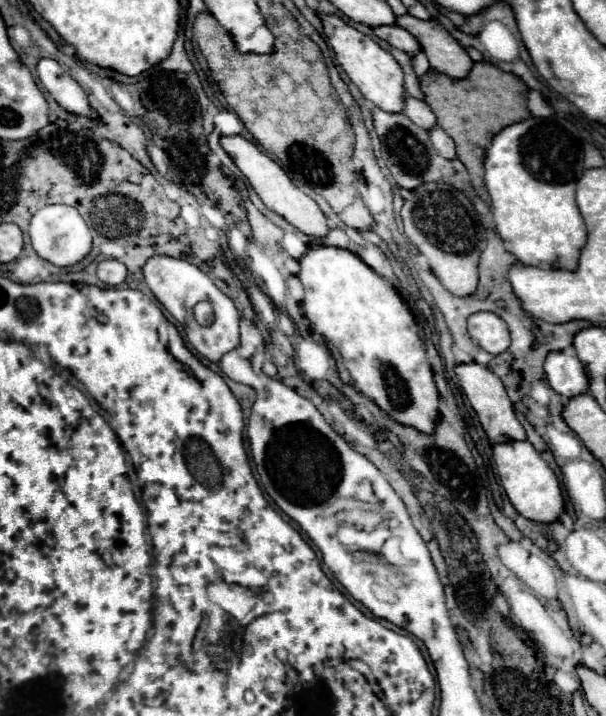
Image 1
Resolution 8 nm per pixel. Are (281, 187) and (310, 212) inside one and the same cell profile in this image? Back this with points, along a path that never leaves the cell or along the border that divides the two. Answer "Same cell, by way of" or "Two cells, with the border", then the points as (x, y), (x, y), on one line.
Same cell, by way of (295, 203)

